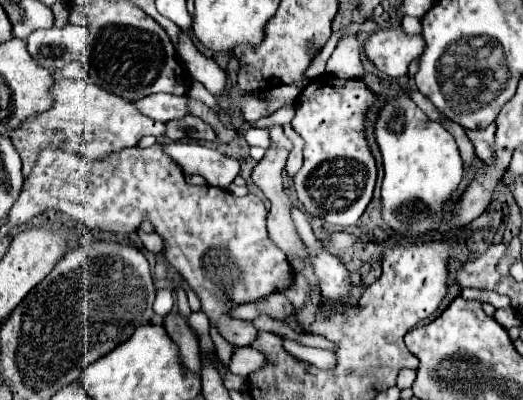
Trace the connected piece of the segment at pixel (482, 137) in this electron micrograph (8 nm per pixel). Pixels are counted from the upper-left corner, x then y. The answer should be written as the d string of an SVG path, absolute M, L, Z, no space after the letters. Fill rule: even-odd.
M491 123L489 127L481 129L481 131L473 131L473 129L465 129L467 137L471 139L475 153L481 161L491 161L493 157L493 137L495 137L495 123Z

